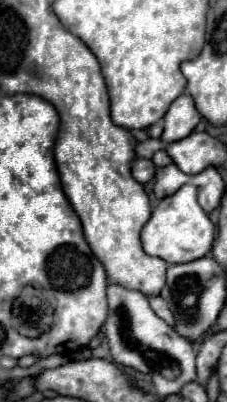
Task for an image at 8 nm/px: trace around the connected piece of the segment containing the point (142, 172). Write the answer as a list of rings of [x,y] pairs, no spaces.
[[[135,158],[133,166],[131,166],[131,174],[133,174],[133,178],[135,178],[137,182],[145,184],[145,182],[149,182],[149,180],[153,178],[155,166],[153,166],[153,162],[147,160],[147,158]]]

